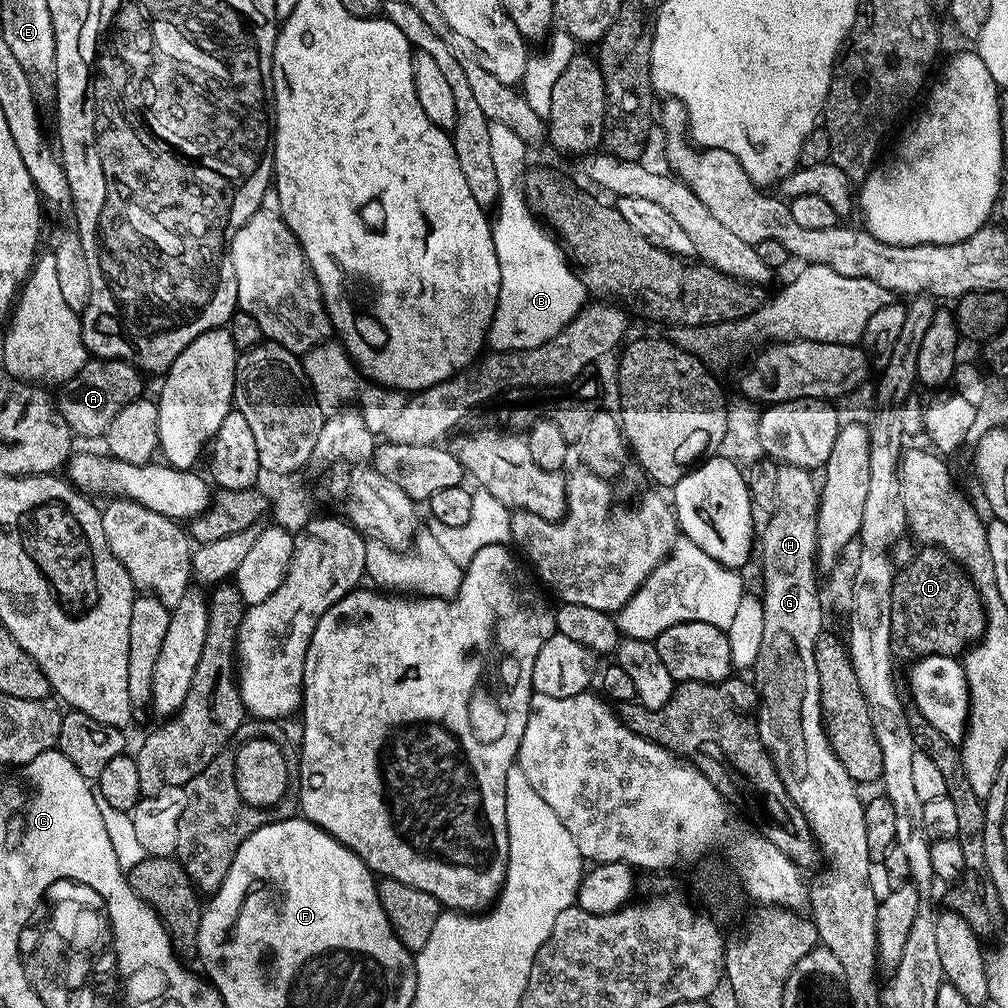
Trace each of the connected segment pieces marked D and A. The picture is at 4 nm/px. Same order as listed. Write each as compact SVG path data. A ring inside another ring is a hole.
M924 546L905 566L895 573L893 582L892 647L897 653L911 658L921 656L959 657L973 642L984 635L986 613L981 589L963 567L952 560L947 550Z
M89 358L74 376L63 381L64 393L58 396L59 411L64 413L73 433L103 437L110 422L114 422L114 414L118 414L122 406L134 402L143 393L140 392L144 388L143 379L145 380L145 377L140 369L127 360Z

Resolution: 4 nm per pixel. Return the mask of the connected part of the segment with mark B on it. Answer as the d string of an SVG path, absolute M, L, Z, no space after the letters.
M490 123L490 151L500 187L491 221L500 267L500 293L486 340L494 352L530 350L554 338L576 317L586 303L586 289L573 265L560 253L561 245L528 208L524 197L524 155L530 152L529 145L510 126Z

